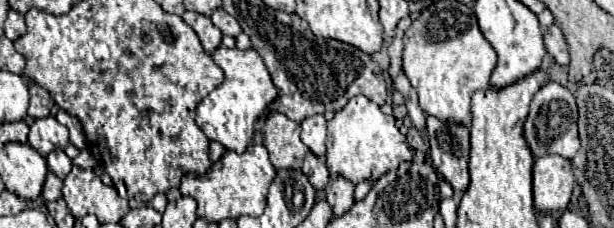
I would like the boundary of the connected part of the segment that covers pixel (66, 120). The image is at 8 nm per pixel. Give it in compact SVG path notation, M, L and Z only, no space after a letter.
M63 110L58 111L56 119L68 128L70 143L79 148L79 150L85 149L87 141L79 120Z

